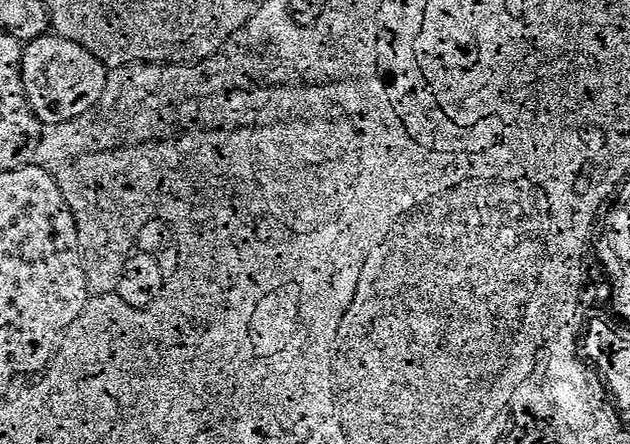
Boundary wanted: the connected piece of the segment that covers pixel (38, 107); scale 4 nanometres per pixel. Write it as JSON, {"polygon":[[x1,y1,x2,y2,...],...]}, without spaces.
{"polygon":[[46,35,28,42,24,46,21,55,21,74,23,75,23,87,27,95,27,103,31,111,41,120,42,126,58,125,79,119,99,103,103,91,107,87,107,79,110,70,99,58,91,55,79,43,71,43,67,39,56,35]]}

